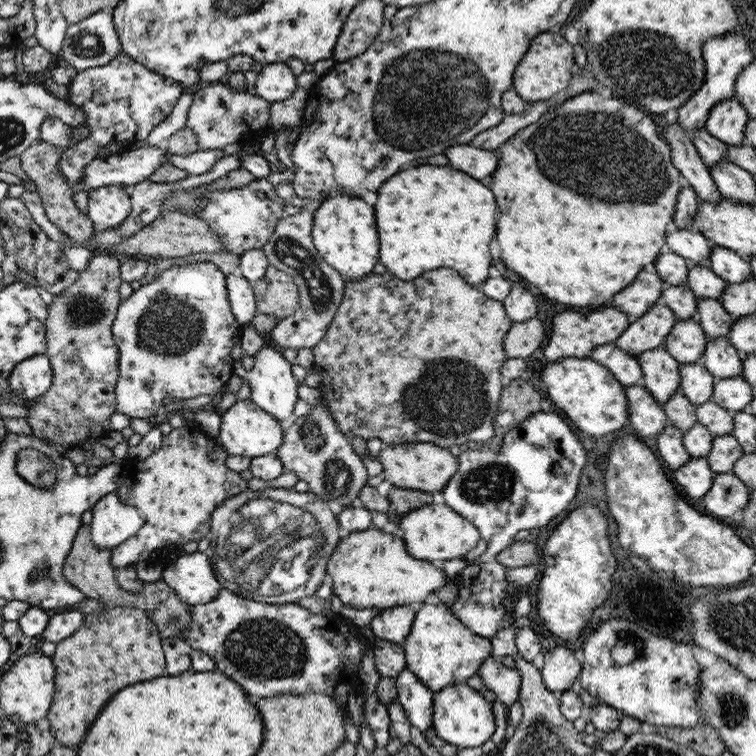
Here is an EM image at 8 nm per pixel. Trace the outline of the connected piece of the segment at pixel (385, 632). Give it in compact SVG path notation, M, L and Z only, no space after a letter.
M409 605L390 607L381 610L369 628L376 639L401 645L409 634L413 618L414 613Z

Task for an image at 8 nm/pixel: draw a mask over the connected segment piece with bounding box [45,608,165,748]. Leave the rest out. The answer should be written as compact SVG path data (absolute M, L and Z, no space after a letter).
M104 609L85 614L82 625L57 643L50 657L55 669L54 693L45 718L56 743L67 748L77 747L115 692L165 674L161 640L155 625L138 609Z

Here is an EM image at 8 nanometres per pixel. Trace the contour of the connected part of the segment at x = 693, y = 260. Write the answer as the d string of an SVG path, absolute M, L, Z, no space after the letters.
M670 227L665 234L665 243L673 254L685 258L691 264L708 265L712 244L698 231Z

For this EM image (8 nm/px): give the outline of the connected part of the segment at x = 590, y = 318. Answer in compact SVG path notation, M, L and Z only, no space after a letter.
M613 307L595 310L590 313L581 314L577 311L567 310L551 317L549 340L543 348L542 354L546 362L557 362L561 358L588 358L589 352L595 346L601 344L612 344L619 334L627 328L630 323L628 316Z

